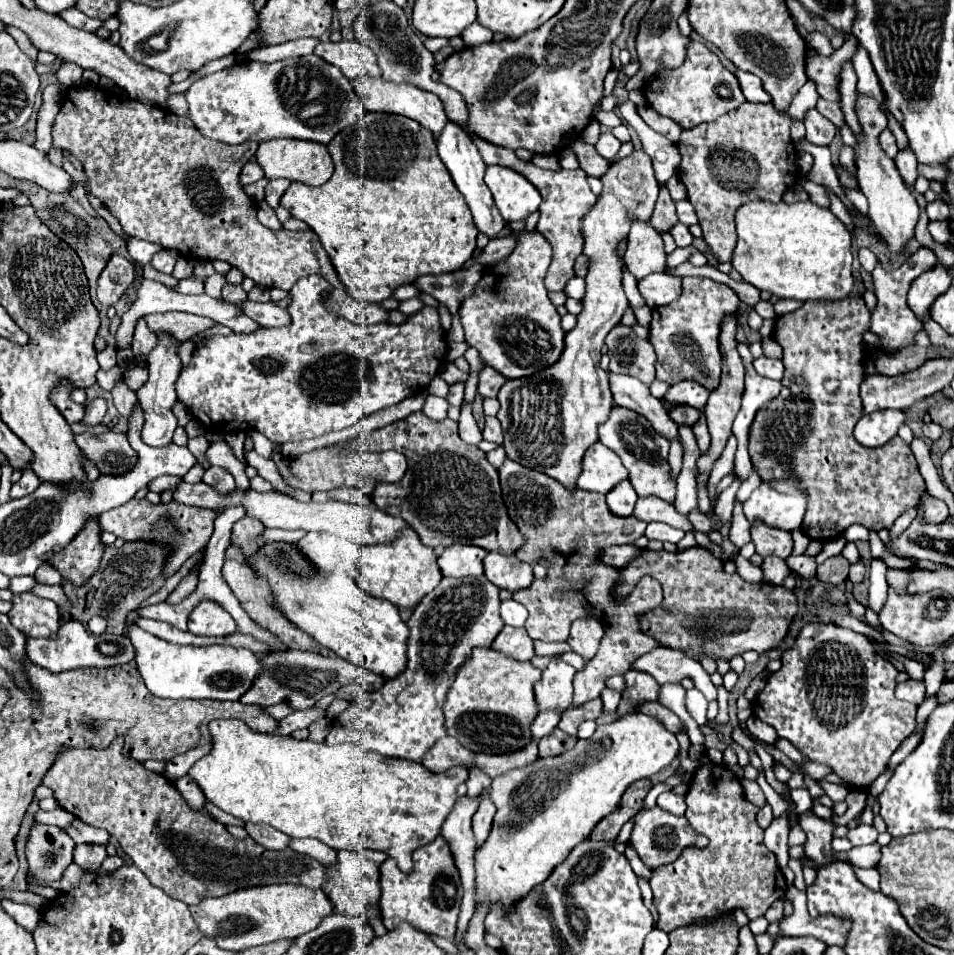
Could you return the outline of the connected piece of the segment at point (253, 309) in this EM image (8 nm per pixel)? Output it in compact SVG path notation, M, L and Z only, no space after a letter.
M246 299L240 305L242 305L242 311L250 319L262 323L262 327L264 325L266 327L286 327L286 325L290 325L288 309L282 309L276 303L272 303L272 301L268 301L268 303L252 303L252 301Z

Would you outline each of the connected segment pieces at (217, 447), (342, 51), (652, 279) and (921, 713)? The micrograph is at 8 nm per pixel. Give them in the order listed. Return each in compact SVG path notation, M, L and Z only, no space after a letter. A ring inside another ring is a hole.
M226 439L214 441L206 451L206 459L210 461L210 465L224 467L232 473L232 477L236 481L236 491L246 491L250 487L250 481L244 473L244 465L236 459L236 455L234 455L232 447L226 443Z
M322 41L316 45L314 55L338 67L342 75L346 75L346 79L350 81L354 81L362 73L368 73L372 77L382 75L376 63L376 55L358 41L338 41L338 43Z
M654 273L654 275L648 275L646 279L640 279L638 289L640 289L644 303L650 309L654 309L654 307L662 307L678 299L682 291L680 281L682 281L680 277L674 277L668 273Z
M934 695L934 697L928 697L928 699L918 707L918 715L916 715L916 719L918 719L918 727L916 727L916 731L924 729L926 719L928 719L928 715L932 713L932 709L934 709L936 705L938 705L938 701L936 701L936 695Z

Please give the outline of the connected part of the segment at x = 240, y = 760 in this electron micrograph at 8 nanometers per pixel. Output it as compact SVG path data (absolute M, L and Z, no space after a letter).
M214 719L210 721L210 733L212 733L212 751L202 757L200 761L196 761L192 765L192 769L188 771L188 775L198 783L198 787L202 789L202 793L216 805L220 807L222 811L234 815L234 817L240 817L242 821L252 821L252 823L264 823L264 825L270 825L290 837L314 837L318 841L322 841L324 845L340 851L340 849L348 849L348 851L358 851L362 853L364 849L374 849L374 851L382 851L386 853L388 857L392 857L400 871L404 873L410 873L412 871L412 853L426 845L426 843L432 843L438 833L440 833L440 827L442 823L446 821L446 815L450 815L450 811L454 809L454 803L458 801L458 793L456 793L456 787L460 783L464 783L468 779L468 769L464 767L452 767L448 771L442 771L442 773L432 773L428 771L426 767L422 767L422 763L416 763L416 761L408 761L408 759L394 759L394 757L382 757L378 753L370 753L366 751L364 747L358 747L358 745L336 745L336 747L330 747L326 743L314 743L310 739L304 739L304 741L298 741L294 737L276 737L276 735L268 735L268 733L254 733L248 729L246 723L242 721L236 721L236 719Z

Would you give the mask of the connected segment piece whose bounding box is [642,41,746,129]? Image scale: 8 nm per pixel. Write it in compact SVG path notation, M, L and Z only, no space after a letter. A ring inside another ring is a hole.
M690 41L686 47L686 59L676 69L658 69L644 81L642 93L646 97L648 107L652 107L658 115L670 117L682 129L692 129L704 121L714 121L720 115L738 109L746 99L742 95L738 77L730 73L704 43Z

